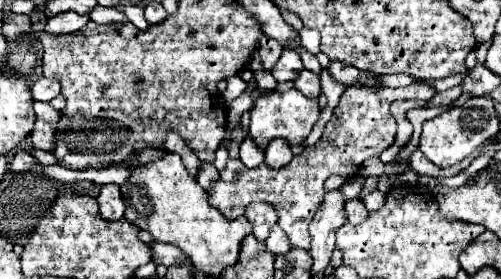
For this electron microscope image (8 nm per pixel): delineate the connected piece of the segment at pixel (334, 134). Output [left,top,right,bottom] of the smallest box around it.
[208,80,438,250]

